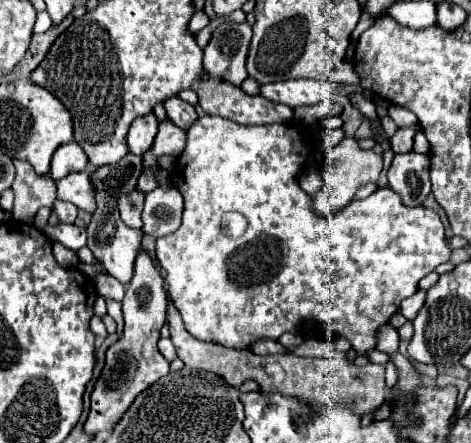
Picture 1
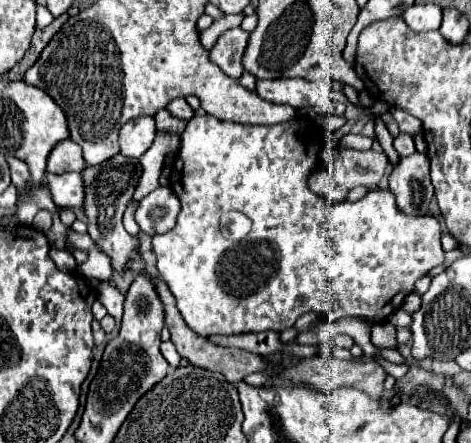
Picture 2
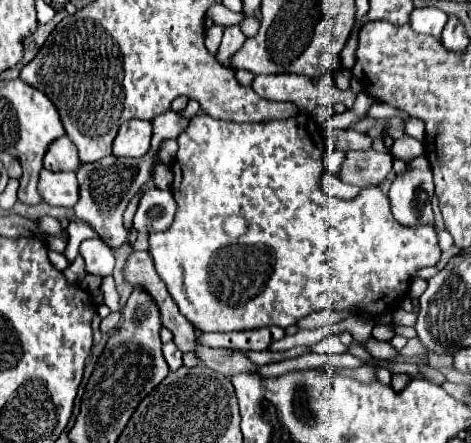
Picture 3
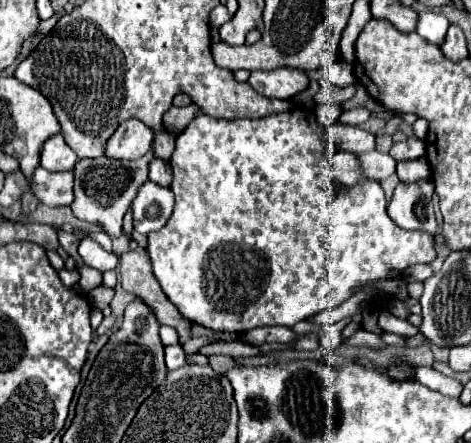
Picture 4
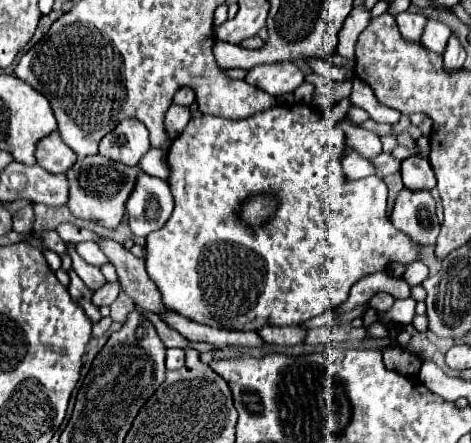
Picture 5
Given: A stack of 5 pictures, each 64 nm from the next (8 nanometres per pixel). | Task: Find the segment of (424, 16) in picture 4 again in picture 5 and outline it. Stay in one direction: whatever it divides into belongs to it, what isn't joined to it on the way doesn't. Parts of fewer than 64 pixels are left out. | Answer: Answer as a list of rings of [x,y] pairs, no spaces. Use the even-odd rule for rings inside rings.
[[[428,20],[428,24],[426,24],[426,28],[424,28],[424,40],[422,40],[422,44],[428,48],[428,50],[432,50],[432,52],[436,52],[436,54],[444,54],[444,50],[446,50],[446,44],[448,44],[448,40],[450,40],[450,28],[446,26],[446,24],[440,24],[438,20]]]

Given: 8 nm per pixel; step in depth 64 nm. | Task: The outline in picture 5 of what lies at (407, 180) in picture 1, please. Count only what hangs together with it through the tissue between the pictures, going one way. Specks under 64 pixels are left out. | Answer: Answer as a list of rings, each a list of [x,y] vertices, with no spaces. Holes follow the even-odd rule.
[[[402,190],[396,198],[392,224],[408,234],[420,246],[434,246],[440,234],[440,222],[436,218],[436,202],[428,190]]]

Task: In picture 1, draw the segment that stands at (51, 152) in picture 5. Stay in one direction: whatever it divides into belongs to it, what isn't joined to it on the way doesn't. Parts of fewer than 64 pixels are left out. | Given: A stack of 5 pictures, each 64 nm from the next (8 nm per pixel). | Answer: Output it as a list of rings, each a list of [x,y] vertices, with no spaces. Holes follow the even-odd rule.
[[[66,142],[62,144],[54,156],[52,156],[52,162],[50,162],[50,176],[54,180],[62,178],[62,176],[68,176],[72,172],[80,172],[84,170],[88,164],[86,160],[86,154],[84,150],[76,144],[76,142]]]

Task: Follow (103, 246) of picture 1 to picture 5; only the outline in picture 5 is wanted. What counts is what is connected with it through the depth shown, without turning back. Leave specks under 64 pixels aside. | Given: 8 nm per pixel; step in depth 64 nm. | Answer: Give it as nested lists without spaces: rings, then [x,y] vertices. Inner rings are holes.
[[[100,154],[78,158],[76,164],[66,172],[70,194],[68,194],[68,208],[76,218],[96,220],[106,228],[114,228],[120,224],[124,216],[124,204],[132,192],[132,184],[136,182],[138,166],[126,166],[114,160],[106,160]]]

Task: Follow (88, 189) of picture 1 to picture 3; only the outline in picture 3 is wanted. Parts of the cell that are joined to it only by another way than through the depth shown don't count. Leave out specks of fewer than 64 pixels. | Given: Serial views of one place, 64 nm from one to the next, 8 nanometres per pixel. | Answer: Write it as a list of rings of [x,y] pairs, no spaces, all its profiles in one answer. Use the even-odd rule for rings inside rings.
[[[42,170],[38,178],[38,192],[50,206],[72,208],[78,200],[78,184],[74,172],[48,172]]]

